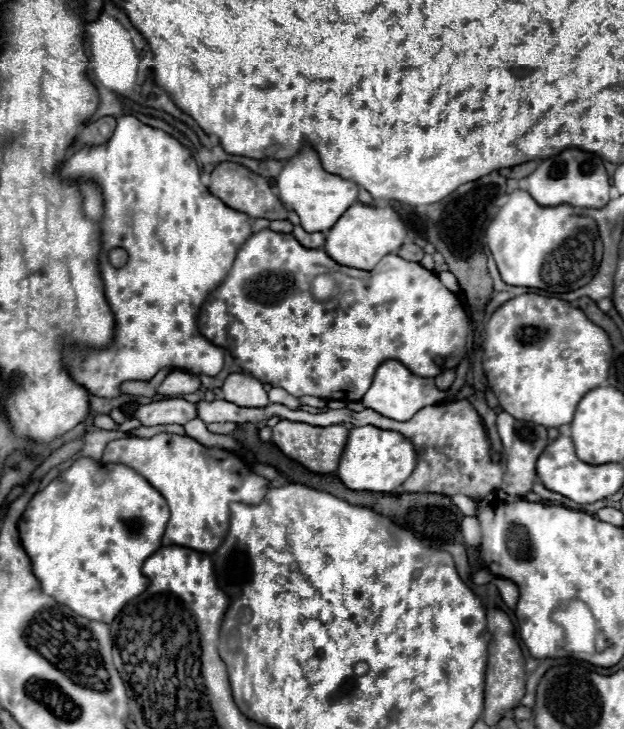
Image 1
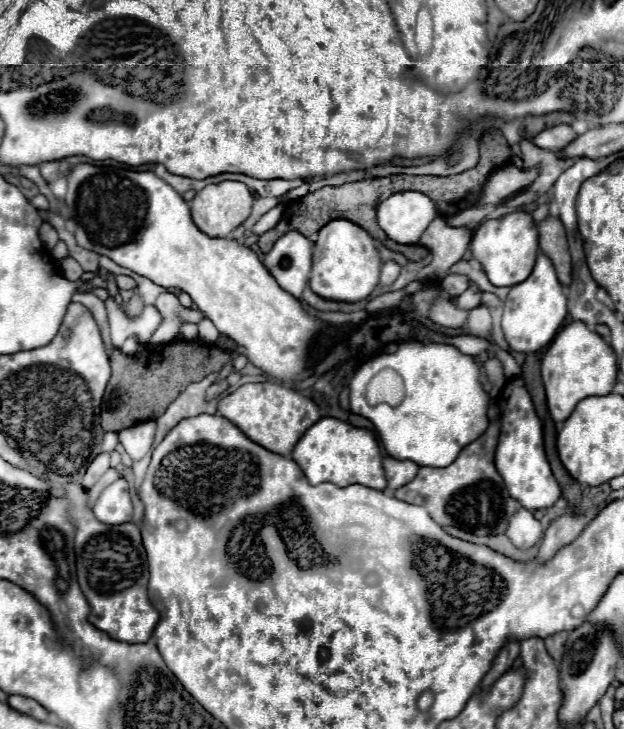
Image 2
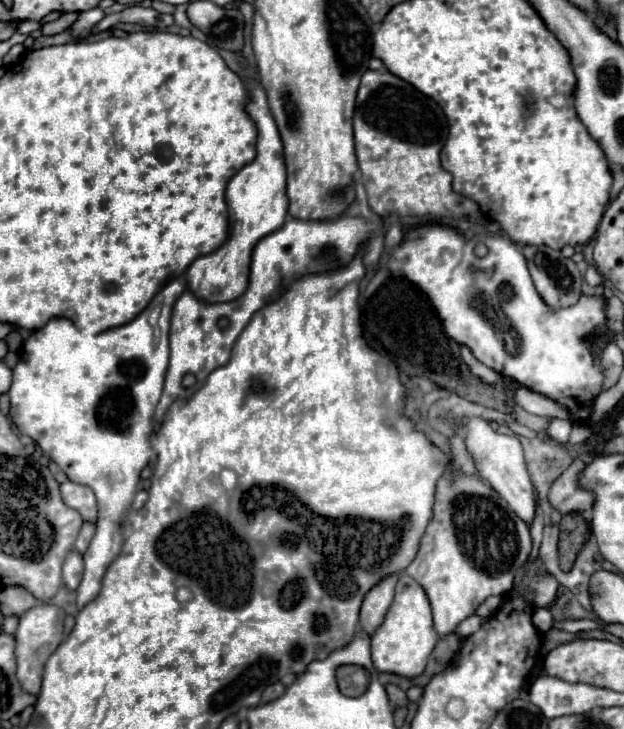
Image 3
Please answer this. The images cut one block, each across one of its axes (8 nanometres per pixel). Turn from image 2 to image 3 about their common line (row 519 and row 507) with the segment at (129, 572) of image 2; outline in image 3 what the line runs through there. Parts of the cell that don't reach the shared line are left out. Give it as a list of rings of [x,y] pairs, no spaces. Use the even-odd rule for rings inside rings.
[[[64,482],[60,484],[60,492],[66,506],[78,510],[84,520],[96,520],[96,498],[90,488],[74,482]]]

